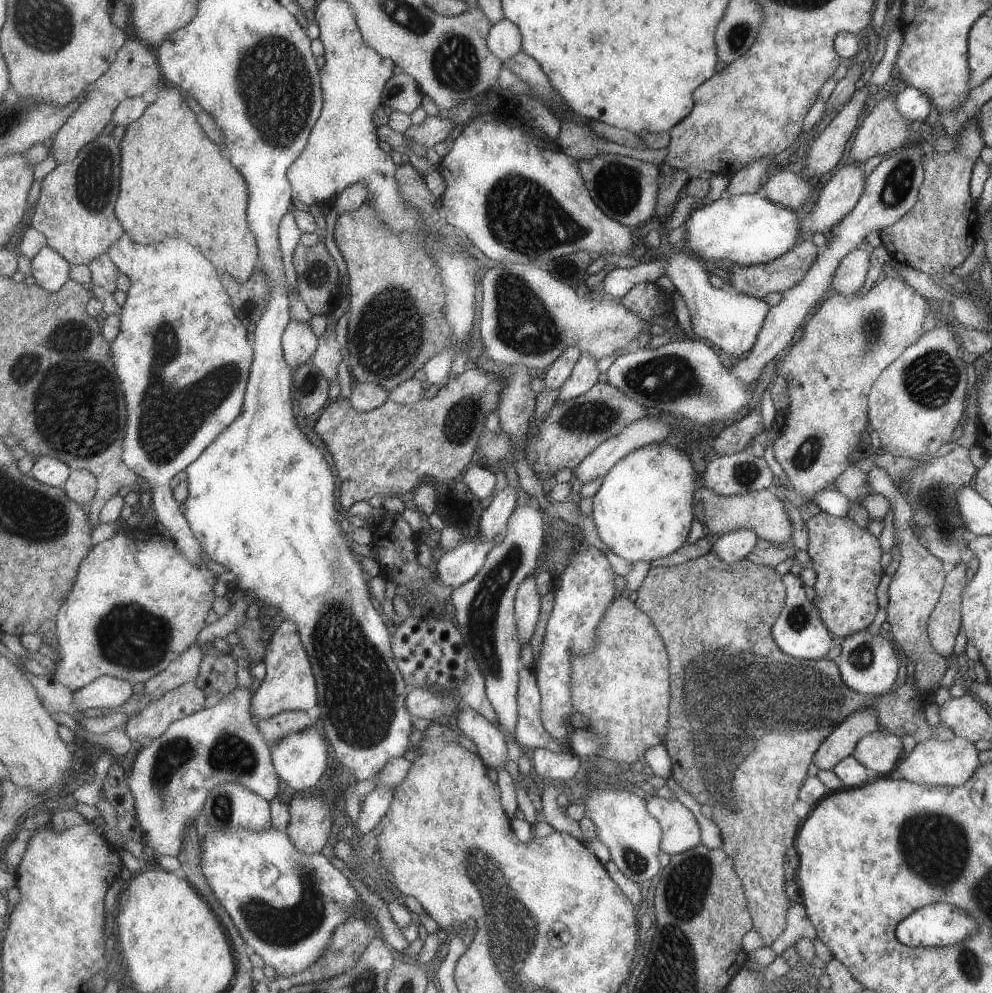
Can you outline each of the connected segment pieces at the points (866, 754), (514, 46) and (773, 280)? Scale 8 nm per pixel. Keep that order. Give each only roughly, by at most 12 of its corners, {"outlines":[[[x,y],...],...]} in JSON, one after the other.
{"outlines":[[[877,730],[852,750],[857,762],[887,776],[901,754],[901,740]],[[501,19],[490,30],[490,49],[503,62],[523,51],[521,29]],[[810,239],[761,265],[732,265],[731,286],[763,299],[798,284],[819,248]]]}

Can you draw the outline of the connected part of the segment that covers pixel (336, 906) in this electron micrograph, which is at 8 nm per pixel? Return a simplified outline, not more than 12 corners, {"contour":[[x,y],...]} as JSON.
{"contour":[[221,829],[202,867],[276,975],[315,965],[371,917],[290,832]]}

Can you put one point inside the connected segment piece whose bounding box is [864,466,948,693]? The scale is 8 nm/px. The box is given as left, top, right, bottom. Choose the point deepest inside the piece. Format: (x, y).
(914, 588)

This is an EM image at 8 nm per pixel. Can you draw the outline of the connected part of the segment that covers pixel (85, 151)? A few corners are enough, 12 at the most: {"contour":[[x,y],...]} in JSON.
{"contour":[[99,135],[45,178],[31,226],[73,265],[127,235],[122,148]]}

